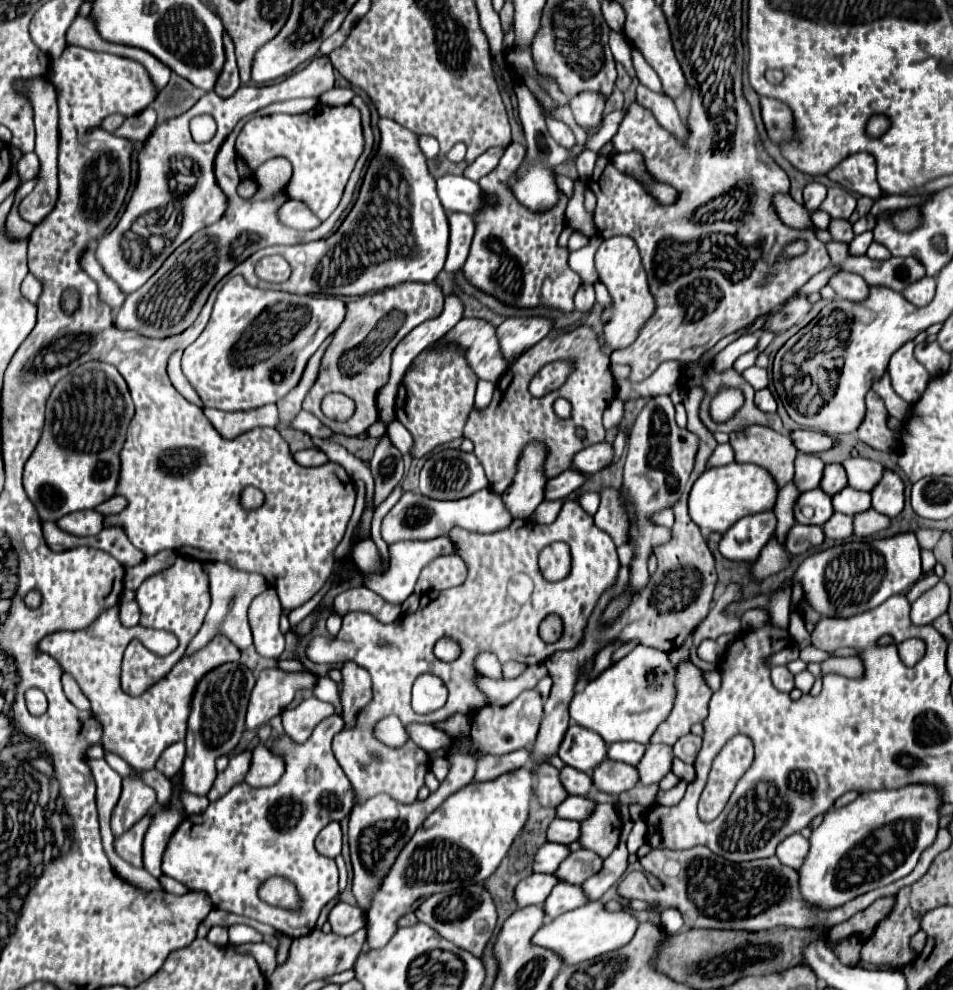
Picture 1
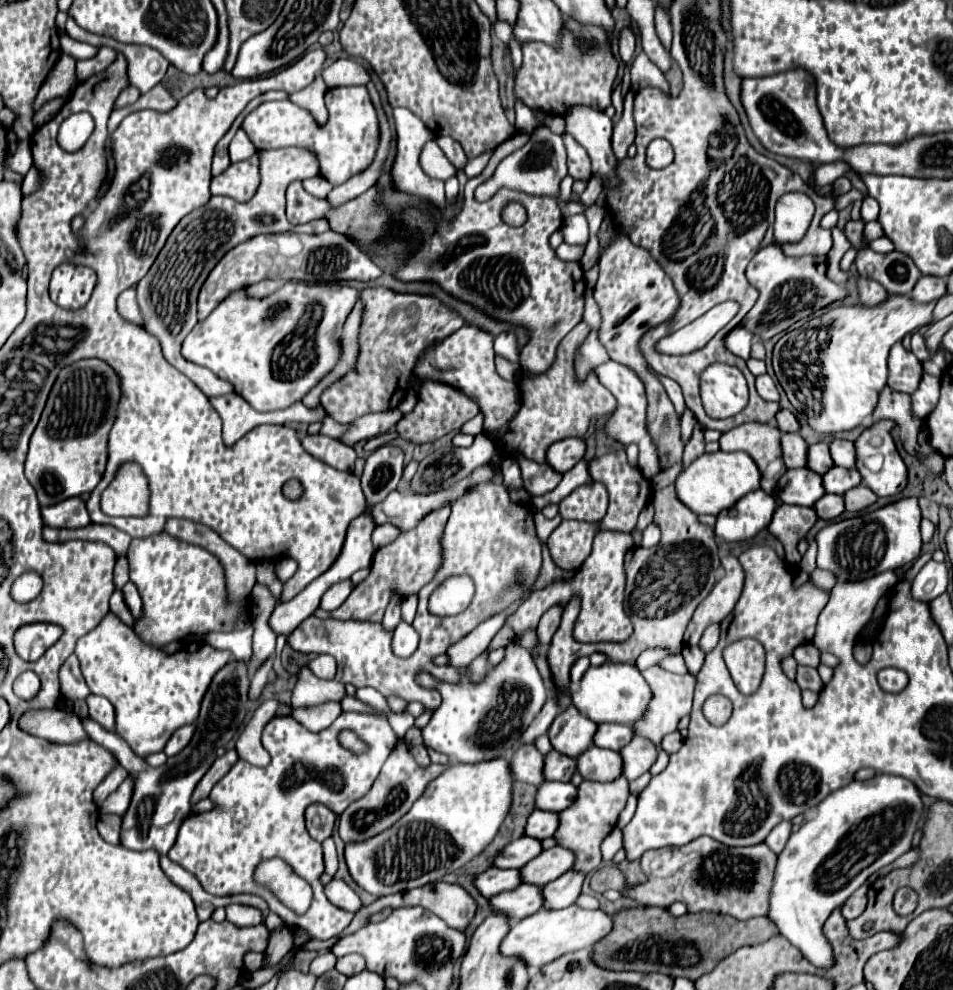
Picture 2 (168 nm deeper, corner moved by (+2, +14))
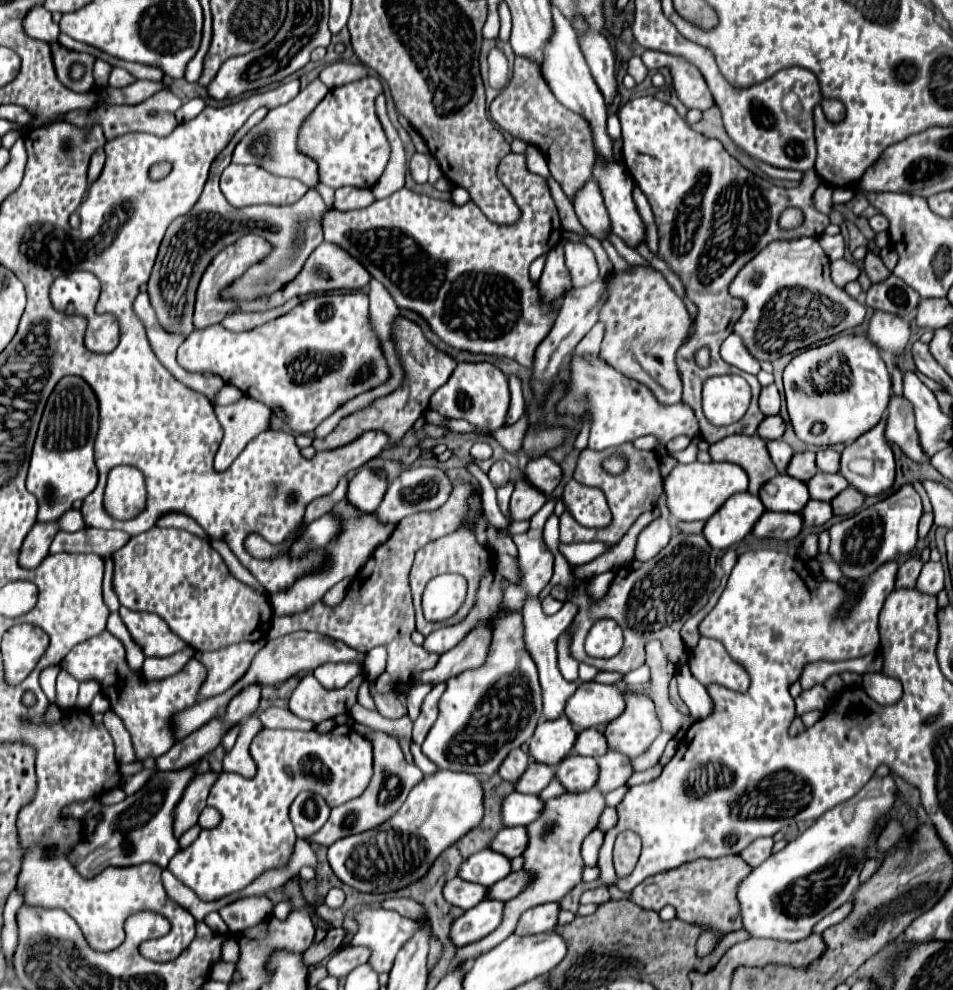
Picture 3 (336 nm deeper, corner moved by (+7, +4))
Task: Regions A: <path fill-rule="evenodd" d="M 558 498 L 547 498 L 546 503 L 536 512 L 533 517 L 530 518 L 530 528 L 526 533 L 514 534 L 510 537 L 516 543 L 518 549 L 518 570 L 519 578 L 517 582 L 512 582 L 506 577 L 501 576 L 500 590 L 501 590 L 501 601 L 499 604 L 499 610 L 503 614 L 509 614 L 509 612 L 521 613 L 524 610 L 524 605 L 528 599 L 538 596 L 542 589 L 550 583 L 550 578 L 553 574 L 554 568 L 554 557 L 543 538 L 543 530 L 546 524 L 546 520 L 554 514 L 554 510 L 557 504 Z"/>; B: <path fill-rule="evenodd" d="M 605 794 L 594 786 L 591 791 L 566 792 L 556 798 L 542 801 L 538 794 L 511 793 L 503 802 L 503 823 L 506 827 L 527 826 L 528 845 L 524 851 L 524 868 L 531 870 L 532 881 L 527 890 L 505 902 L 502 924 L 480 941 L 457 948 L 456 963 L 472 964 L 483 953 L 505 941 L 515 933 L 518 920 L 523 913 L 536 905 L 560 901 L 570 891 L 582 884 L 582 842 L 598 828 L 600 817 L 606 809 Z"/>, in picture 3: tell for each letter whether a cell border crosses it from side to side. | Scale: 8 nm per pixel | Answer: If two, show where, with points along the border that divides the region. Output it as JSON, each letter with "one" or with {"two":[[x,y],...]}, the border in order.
{"A":"one","B":{"two":[[545,801],[543,812],[538,818],[526,825]]}}

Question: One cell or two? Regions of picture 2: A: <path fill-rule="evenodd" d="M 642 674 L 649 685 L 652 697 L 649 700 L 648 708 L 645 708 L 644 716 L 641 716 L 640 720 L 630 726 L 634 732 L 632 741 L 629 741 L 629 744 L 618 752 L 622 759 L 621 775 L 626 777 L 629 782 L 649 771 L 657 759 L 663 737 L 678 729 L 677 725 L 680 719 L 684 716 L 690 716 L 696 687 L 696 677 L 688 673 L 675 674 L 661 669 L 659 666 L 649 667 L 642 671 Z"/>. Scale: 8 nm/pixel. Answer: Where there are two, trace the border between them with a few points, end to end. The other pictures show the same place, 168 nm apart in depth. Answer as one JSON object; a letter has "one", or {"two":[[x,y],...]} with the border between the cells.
{"A":{"two":[[634,736],[639,735],[647,738],[659,748]]}}

